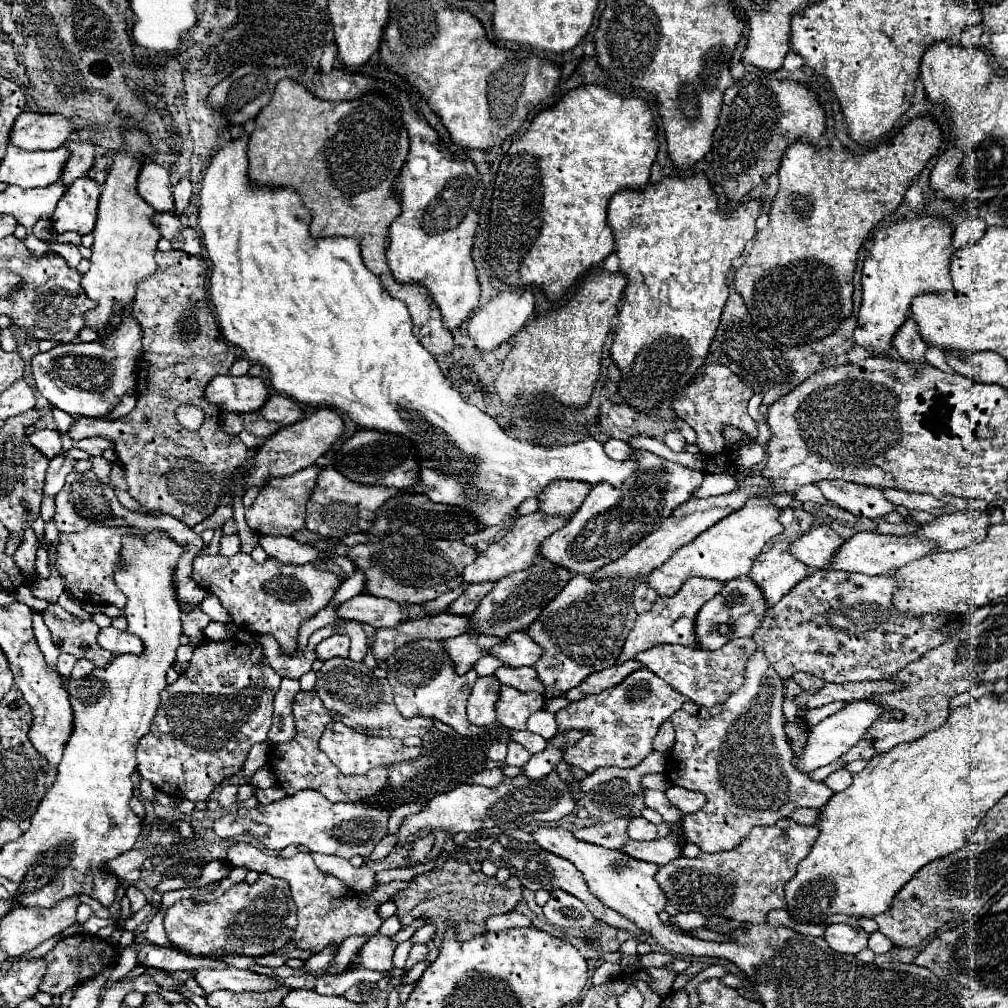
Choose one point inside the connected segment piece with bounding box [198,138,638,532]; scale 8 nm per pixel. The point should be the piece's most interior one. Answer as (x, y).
(310, 310)

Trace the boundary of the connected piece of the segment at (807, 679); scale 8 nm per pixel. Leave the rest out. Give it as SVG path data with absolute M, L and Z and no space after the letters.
M798 674L796 680L802 682L802 688L804 688L804 690L818 690L818 688L824 686L824 680L822 680L822 678L816 678L816 676L812 676L812 674Z

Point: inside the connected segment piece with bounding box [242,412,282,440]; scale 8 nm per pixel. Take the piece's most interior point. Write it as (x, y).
(253, 423)

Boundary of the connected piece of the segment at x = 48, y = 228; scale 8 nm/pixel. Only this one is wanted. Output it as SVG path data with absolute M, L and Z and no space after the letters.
M38 220L38 226L34 226L32 230L34 230L34 236L42 242L52 242L52 238L54 238L52 220Z

